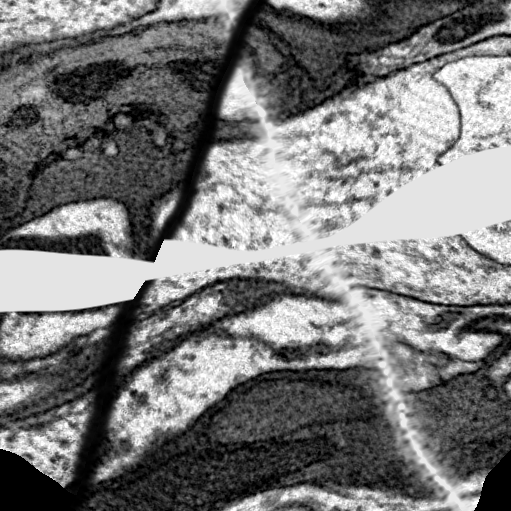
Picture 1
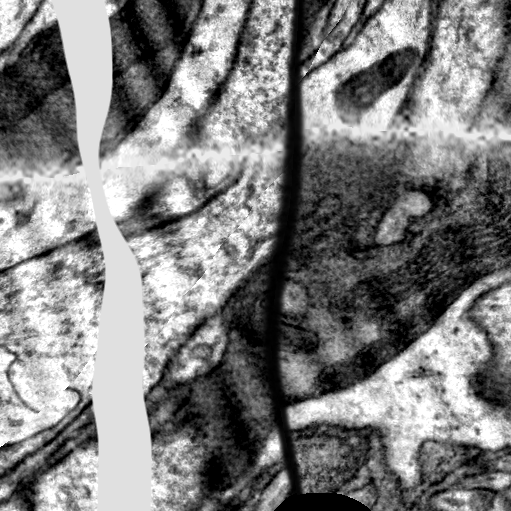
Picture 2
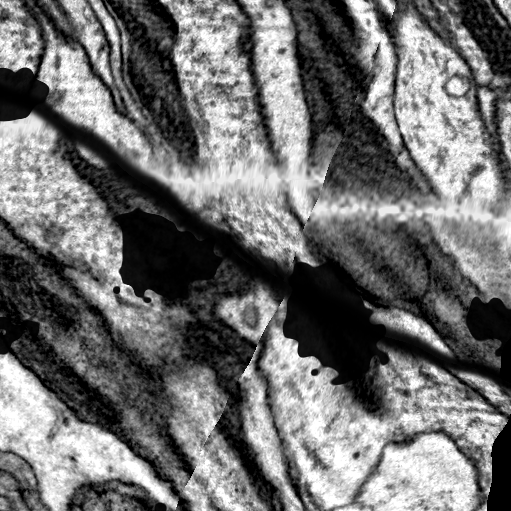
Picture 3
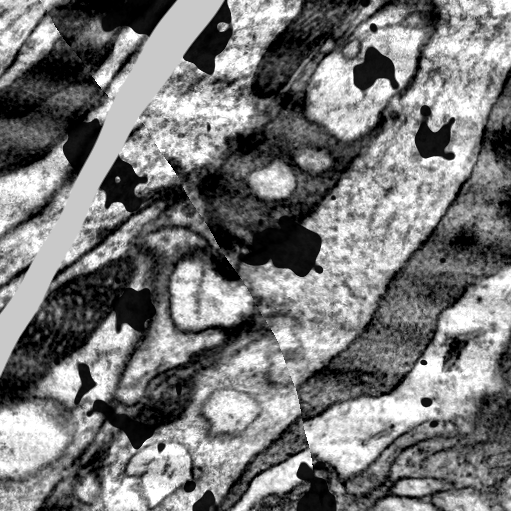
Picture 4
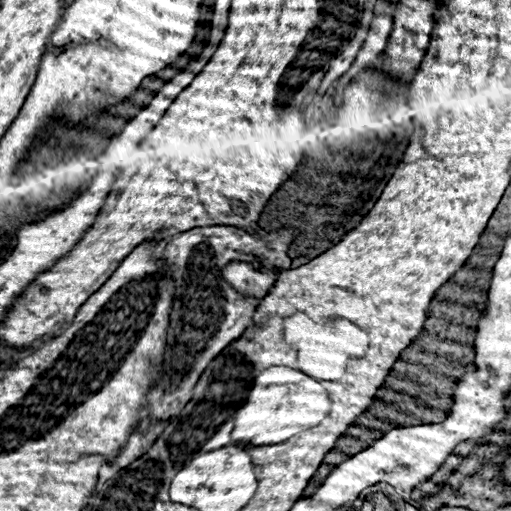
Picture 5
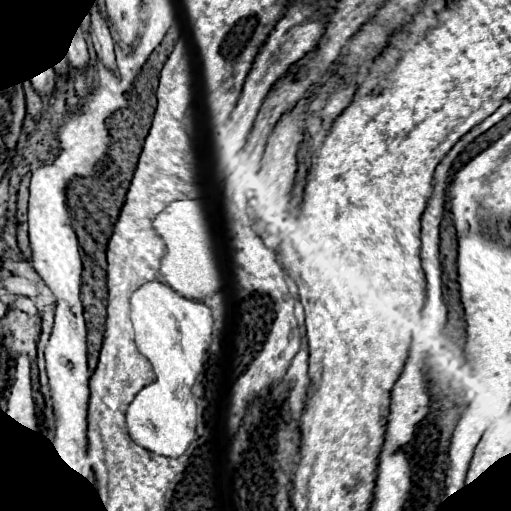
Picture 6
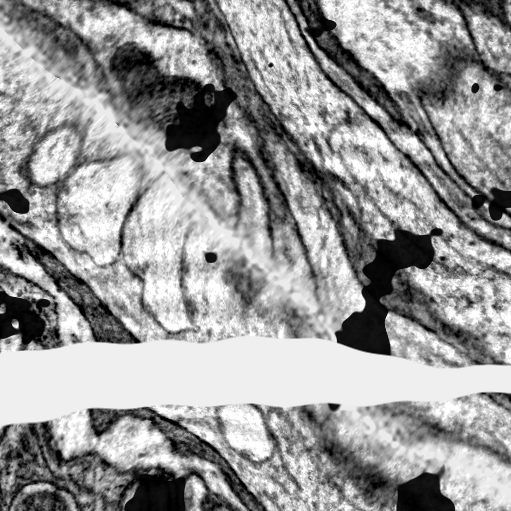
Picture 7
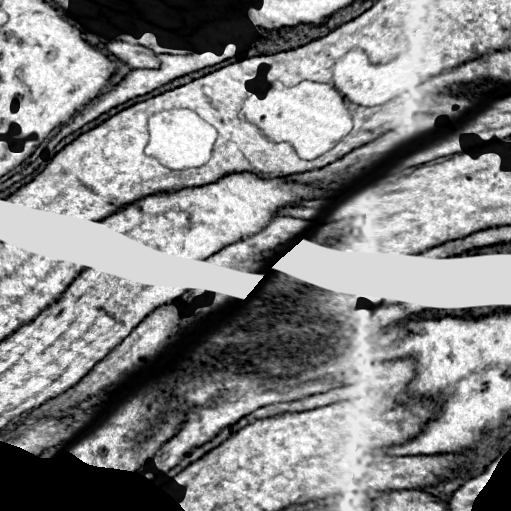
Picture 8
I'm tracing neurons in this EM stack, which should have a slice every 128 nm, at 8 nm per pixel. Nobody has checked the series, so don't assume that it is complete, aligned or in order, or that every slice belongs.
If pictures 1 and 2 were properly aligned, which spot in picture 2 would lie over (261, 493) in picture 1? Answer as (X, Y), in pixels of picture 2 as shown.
(41, 29)

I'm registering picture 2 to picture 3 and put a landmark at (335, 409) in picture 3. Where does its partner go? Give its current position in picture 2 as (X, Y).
(76, 328)

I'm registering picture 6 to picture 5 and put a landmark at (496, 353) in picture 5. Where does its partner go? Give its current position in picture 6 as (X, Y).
(89, 95)

